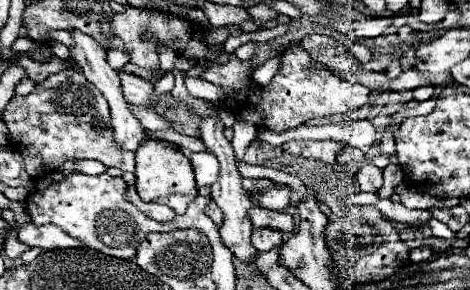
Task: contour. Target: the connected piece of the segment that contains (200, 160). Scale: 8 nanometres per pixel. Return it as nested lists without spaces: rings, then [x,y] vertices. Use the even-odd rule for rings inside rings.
[[[192,153],[190,155],[192,167],[194,167],[194,175],[196,175],[196,183],[198,185],[212,185],[218,175],[220,175],[220,163],[212,153]]]

